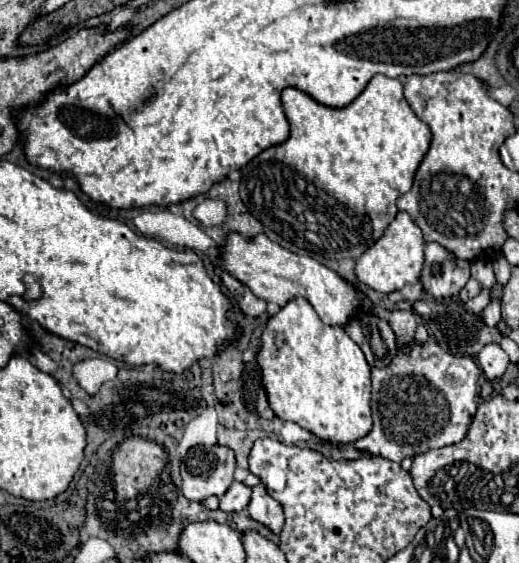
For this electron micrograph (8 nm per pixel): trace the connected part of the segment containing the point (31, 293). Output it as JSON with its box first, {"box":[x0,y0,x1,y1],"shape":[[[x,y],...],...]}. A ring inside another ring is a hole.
{"box":[23,274,41,299],"shape":[[[26,274],[23,280],[27,285],[25,297],[27,297],[27,299],[37,299],[37,297],[41,295],[41,285],[38,283],[36,278],[30,274]]]}

